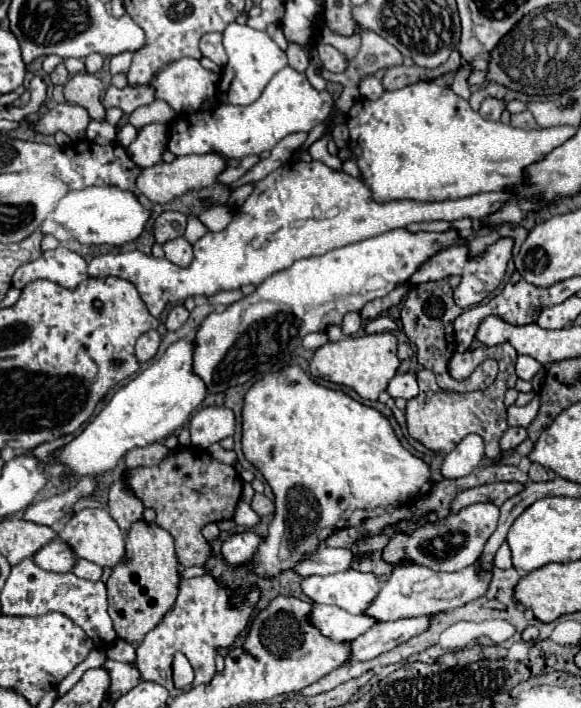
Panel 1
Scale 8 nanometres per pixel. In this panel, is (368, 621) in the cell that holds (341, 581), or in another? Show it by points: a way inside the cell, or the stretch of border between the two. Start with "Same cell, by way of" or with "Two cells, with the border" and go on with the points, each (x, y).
Two cells, with the border (313, 603), (337, 606), (338, 608), (342, 608), (342, 610), (345, 610), (346, 612), (349, 612), (353, 615), (367, 613)

